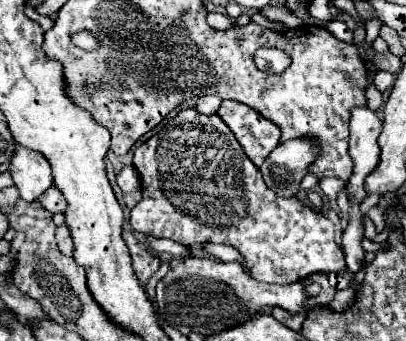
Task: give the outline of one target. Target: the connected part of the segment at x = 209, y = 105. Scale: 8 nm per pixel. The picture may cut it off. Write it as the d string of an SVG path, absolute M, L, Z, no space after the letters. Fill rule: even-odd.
M201 96L199 100L197 100L197 110L201 112L201 114L207 114L207 116L211 116L211 114L215 114L217 110L219 110L219 106L221 106L221 98L217 98L217 96Z

